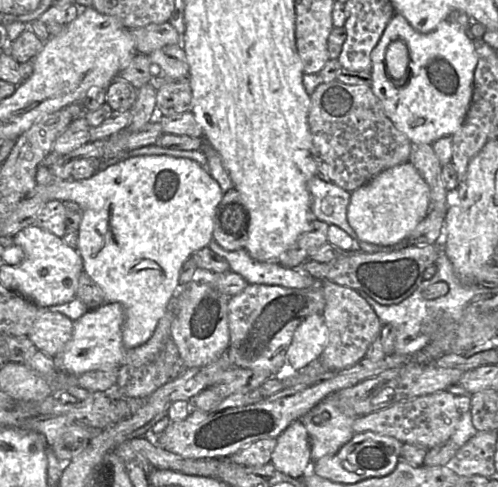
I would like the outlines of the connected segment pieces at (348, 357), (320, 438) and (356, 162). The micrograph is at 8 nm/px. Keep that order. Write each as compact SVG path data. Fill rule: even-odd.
M329 280L317 281L322 282L326 299L326 306L322 315L328 329L327 346L318 362L326 371L341 371L354 366L365 357L372 342L380 338L383 324L372 307L356 290L335 284Z
M329 396L300 419L309 436L311 462L335 454L355 435L352 426L356 418L344 414Z
M337 79L322 82L310 95L308 125L312 135L313 157L319 156L333 171L333 183L353 192L379 173L409 160L411 142L385 114L370 85L345 84Z

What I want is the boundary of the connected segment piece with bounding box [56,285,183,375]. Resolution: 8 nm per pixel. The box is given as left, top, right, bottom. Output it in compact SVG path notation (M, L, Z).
M178 285L149 340L132 349L125 348L122 342L124 310L121 304L105 302L97 308L88 310L79 319L73 321L72 337L56 358L58 369L69 374L80 375L89 371L119 368L123 365L140 366L152 361L171 337L171 324L180 306L182 290L183 286Z

